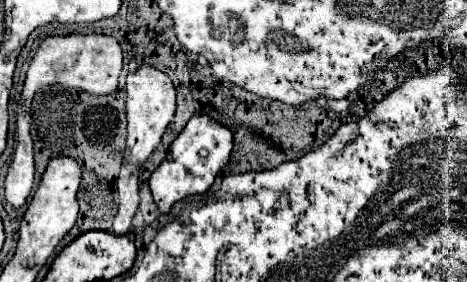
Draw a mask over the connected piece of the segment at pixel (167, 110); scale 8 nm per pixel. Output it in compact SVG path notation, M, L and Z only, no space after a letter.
M141 65L135 73L127 75L127 99L125 99L125 109L127 109L127 149L123 157L123 167L121 175L117 179L119 187L119 211L113 219L113 233L115 235L127 235L131 231L131 219L137 213L139 205L139 171L143 161L153 153L153 149L161 143L161 137L171 123L175 115L175 87L171 79L149 67Z

